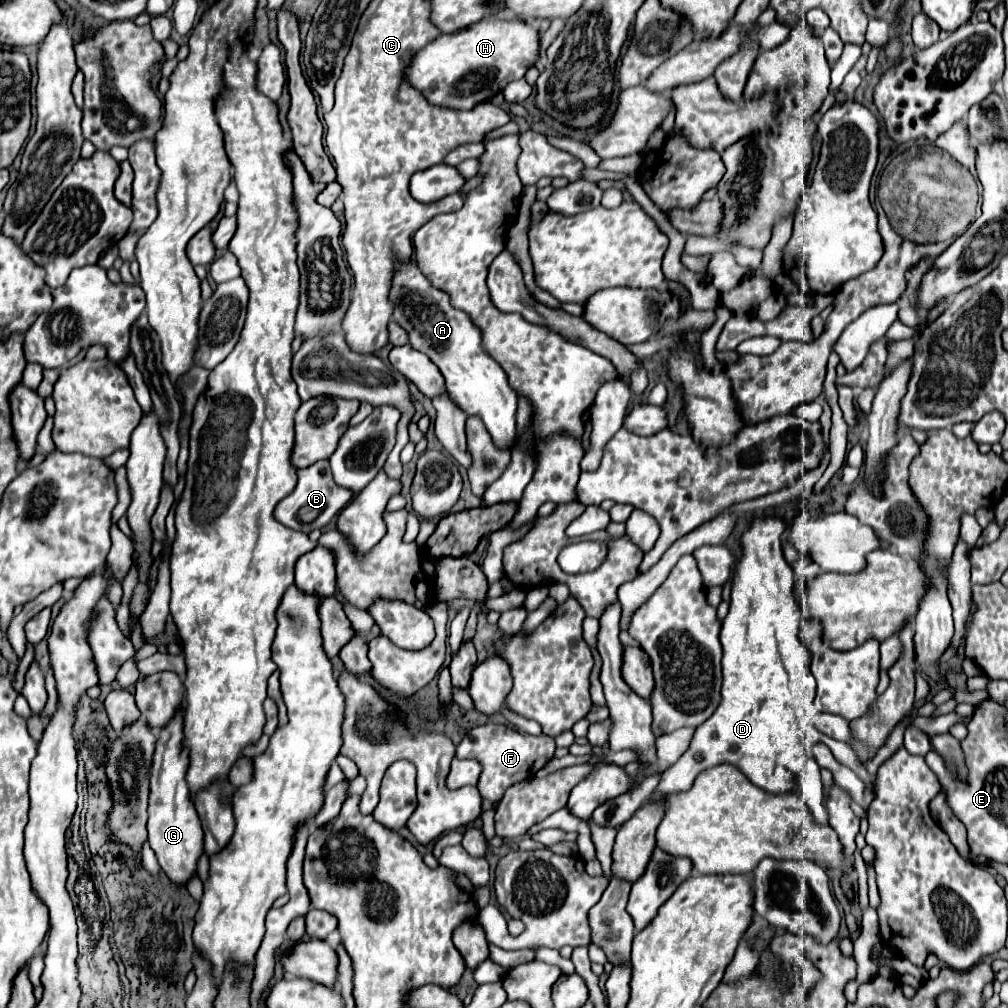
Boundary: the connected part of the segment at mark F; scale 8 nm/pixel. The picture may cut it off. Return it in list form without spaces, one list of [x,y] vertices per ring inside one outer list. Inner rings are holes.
[[[485,724],[469,730],[461,744],[457,746],[457,758],[474,759],[483,767],[477,788],[483,799],[497,804],[503,798],[503,792],[517,782],[531,778],[539,768],[543,768],[555,754],[555,740],[551,736],[531,736],[517,732],[511,726],[503,724]]]

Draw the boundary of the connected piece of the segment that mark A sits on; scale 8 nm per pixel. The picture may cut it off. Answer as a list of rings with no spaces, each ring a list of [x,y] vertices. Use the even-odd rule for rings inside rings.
[[[413,260],[397,268],[391,300],[395,304],[393,320],[407,330],[409,344],[419,352],[425,352],[431,362],[439,366],[441,374],[445,376],[445,386],[451,400],[467,414],[467,418],[481,418],[497,448],[511,450],[517,440],[517,394],[511,390],[503,368],[483,350],[481,330],[463,310],[457,310],[449,304],[449,296],[445,292],[431,286]]]

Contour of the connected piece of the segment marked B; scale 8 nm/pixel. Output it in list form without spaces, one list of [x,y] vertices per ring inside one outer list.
[[[319,460],[303,470],[297,470],[297,476],[299,476],[299,482],[295,490],[291,492],[291,496],[281,500],[279,506],[275,508],[275,518],[293,530],[301,530],[309,534],[315,528],[325,528],[333,520],[333,516],[339,514],[347,506],[347,502],[353,498],[351,490],[335,484],[331,476],[329,460]]]

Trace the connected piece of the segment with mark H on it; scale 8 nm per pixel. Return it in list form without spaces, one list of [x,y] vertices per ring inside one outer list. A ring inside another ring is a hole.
[[[509,11],[501,12],[491,18],[479,20],[479,24],[471,24],[471,28],[463,28],[459,32],[441,34],[431,44],[423,46],[419,50],[409,66],[405,68],[405,80],[415,86],[423,94],[423,98],[429,100],[431,106],[445,106],[453,110],[471,110],[479,102],[491,100],[495,94],[499,94],[509,82],[519,80],[525,76],[527,68],[535,64],[537,60],[537,48],[539,48],[539,32],[529,26],[527,22],[517,20]]]

